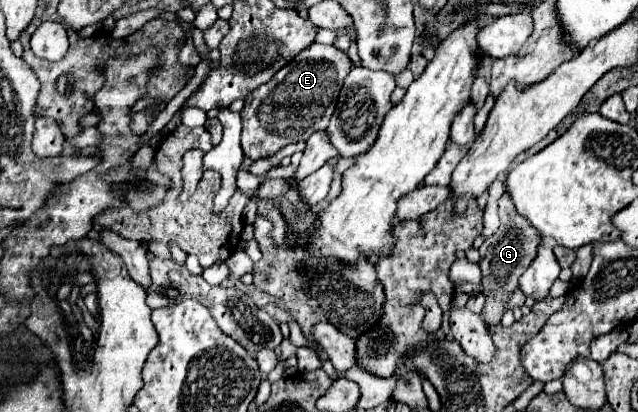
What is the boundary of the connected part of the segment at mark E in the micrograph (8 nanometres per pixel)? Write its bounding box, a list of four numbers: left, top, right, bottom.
[242,43,352,159]

